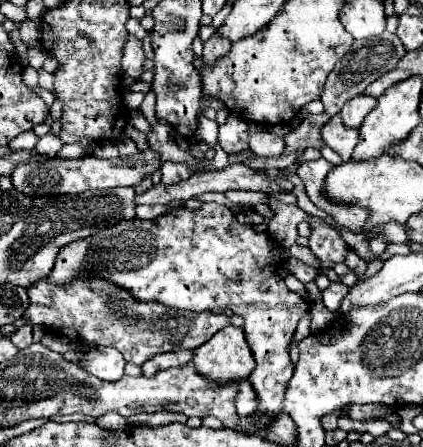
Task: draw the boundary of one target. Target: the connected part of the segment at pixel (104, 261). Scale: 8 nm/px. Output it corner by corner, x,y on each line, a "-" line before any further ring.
203,203
203,207
199,207
197,211
181,207
175,213
161,215
153,221
119,221
117,225
103,229
83,241
69,243
59,251
57,263
49,275
49,283
65,285
77,275
77,271
95,271
107,267
107,279
129,289
139,301
159,301
167,307
189,311
215,311
227,307
233,313
241,315
244,319
245,338
257,361
255,371
249,375
249,381
257,391
259,399
259,409
255,411
255,425
265,427
271,421
271,417
283,411
285,385
293,375
289,343
299,319
309,311
309,303
297,293
289,291
285,281
277,275
281,259
281,249
269,237
269,233
257,233
253,225
239,223
235,213
225,205

